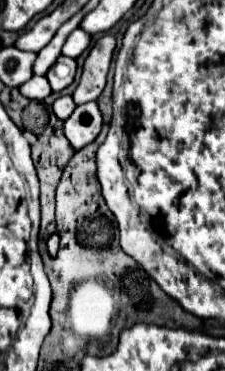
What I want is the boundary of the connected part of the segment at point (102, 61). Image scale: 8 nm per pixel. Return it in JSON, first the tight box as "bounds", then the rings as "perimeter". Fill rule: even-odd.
{"bounds":[73,34,117,104],"perimeter":[[[111,34],[101,36],[97,40],[97,44],[93,46],[93,50],[89,52],[89,56],[83,64],[81,82],[79,82],[77,90],[73,92],[75,104],[85,104],[85,102],[99,98],[99,94],[105,88],[105,80],[107,80],[107,72],[109,72],[111,60],[113,60],[115,46],[117,46],[117,40]]]}

